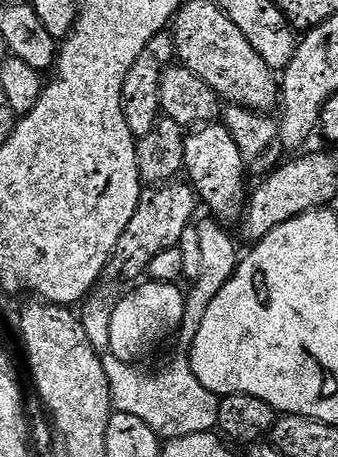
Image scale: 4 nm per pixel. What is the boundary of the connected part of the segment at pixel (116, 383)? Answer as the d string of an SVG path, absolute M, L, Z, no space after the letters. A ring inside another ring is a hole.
M188 360L173 361L162 367L158 373L136 373L133 369L113 369L111 373L113 403L120 412L127 415L139 415L162 439L213 433L221 424L222 398L212 393L199 378Z

